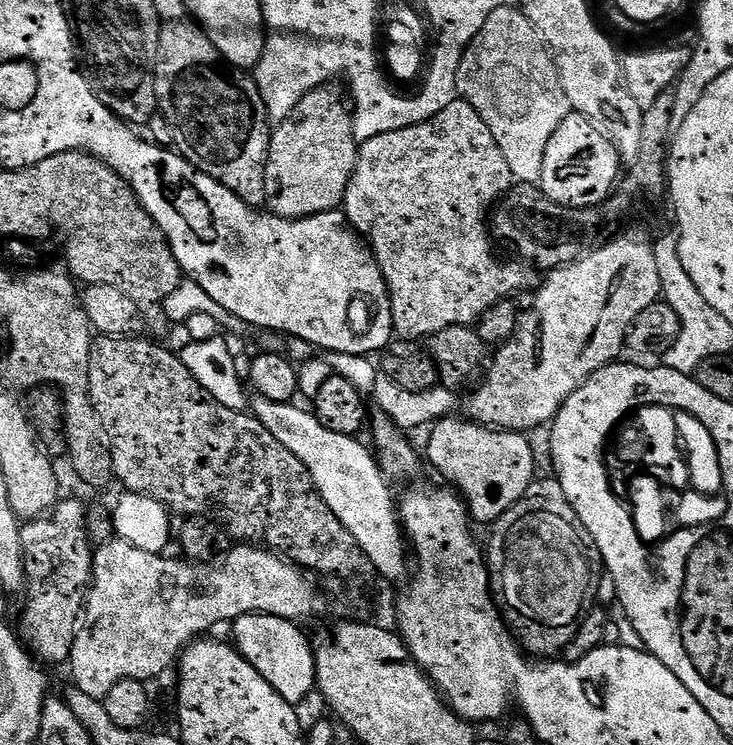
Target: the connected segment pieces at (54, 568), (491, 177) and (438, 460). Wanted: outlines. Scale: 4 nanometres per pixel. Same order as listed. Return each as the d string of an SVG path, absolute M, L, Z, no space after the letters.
M61 499L47 514L21 523L20 541L24 551L24 571L26 573L26 597L24 613L20 616L18 635L25 648L41 665L64 664L72 659L72 647L76 629L84 611L88 585L92 582L93 545L88 538L88 513L86 504L80 500Z
M457 98L452 104L446 106L438 114L434 114L428 121L418 125L412 125L408 129L398 129L390 133L378 134L377 137L370 138L369 141L359 145L360 153L356 159L356 169L346 186L346 194L342 211L348 217L349 224L366 238L366 243L376 255L378 266L386 278L386 286L390 294L392 303L392 326L395 335L401 340L411 340L413 342L423 341L425 338L438 334L438 330L446 330L446 326L462 326L463 324L472 326L480 319L480 316L494 306L494 302L505 298L515 297L515 292L524 292L535 289L538 284L537 269L531 263L521 262L516 258L504 258L499 260L492 253L494 241L490 235L489 220L490 213L495 205L501 203L514 187L514 181L510 174L510 166L506 162L506 157L502 155L502 150L498 150L498 142L494 142L494 134L482 122L478 110L470 106L466 101Z
M445 418L431 425L427 433L429 436L426 460L431 467L433 464L449 480L445 481L459 493L464 503L468 505L469 517L475 523L477 520L480 524L491 526L498 518L502 518L502 514L506 514L506 510L510 510L510 506L514 506L523 496L526 496L533 480L537 479L536 456L532 453L529 437L523 432L505 432L502 428L477 424L476 421L467 418L456 419Z

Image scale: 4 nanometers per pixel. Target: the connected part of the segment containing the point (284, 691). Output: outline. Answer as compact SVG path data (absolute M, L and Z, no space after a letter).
M255 612L238 618L231 628L233 636L231 639L234 641L236 651L244 655L246 662L250 662L250 666L254 666L254 670L258 670L258 674L262 674L262 678L266 678L266 682L270 682L270 686L274 686L274 690L278 690L278 694L286 698L286 702L300 706L300 703L314 692L316 688L314 644L309 637L308 640L304 637L304 632L300 629L303 627L299 623Z

